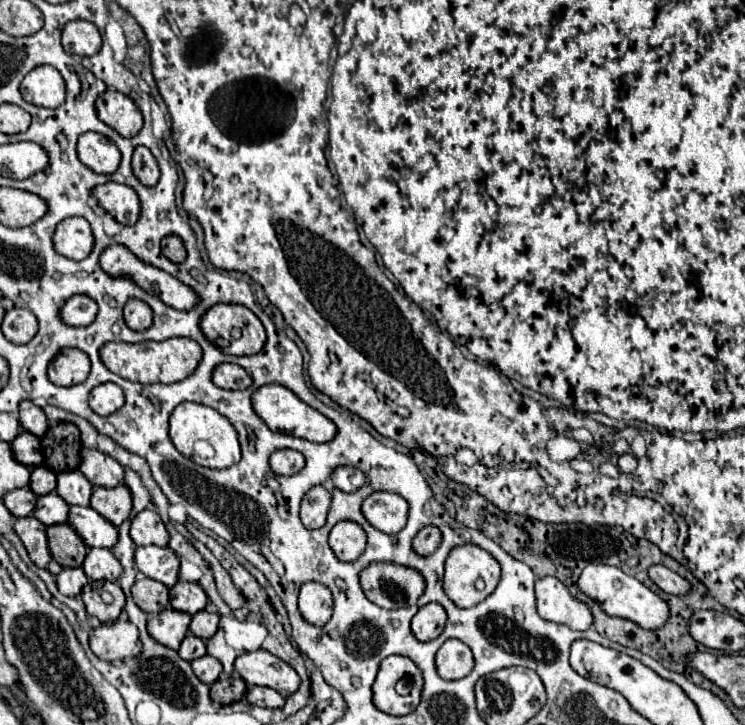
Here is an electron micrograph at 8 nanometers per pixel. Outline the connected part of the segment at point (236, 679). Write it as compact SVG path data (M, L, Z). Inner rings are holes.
M230 676L228 680L218 680L210 688L210 698L220 704L238 702L246 694L246 682L240 676Z

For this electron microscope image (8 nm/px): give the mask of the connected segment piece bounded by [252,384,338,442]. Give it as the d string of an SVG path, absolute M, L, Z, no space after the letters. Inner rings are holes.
M268 384L268 386L262 386L258 388L254 394L252 394L252 404L254 404L254 410L256 414L268 424L270 430L274 432L286 432L286 434L292 434L292 436L298 436L298 438L304 438L304 440L310 440L310 442L330 442L334 440L334 436L338 434L336 430L336 424L332 420L328 420L324 414L320 414L318 410L310 408L308 404L304 404L298 396L294 396L294 392L290 392L286 386L280 386L280 384Z

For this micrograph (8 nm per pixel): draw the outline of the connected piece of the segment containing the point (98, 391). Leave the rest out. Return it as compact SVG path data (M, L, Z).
M106 382L90 392L90 408L100 416L110 416L124 404L124 392L118 384Z

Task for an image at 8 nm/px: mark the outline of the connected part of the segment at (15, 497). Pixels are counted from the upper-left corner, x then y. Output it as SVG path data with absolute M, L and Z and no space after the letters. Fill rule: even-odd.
M18 488L18 490L8 492L2 500L4 500L6 508L8 508L16 518L20 518L20 516L32 516L38 496L36 496L30 488Z

